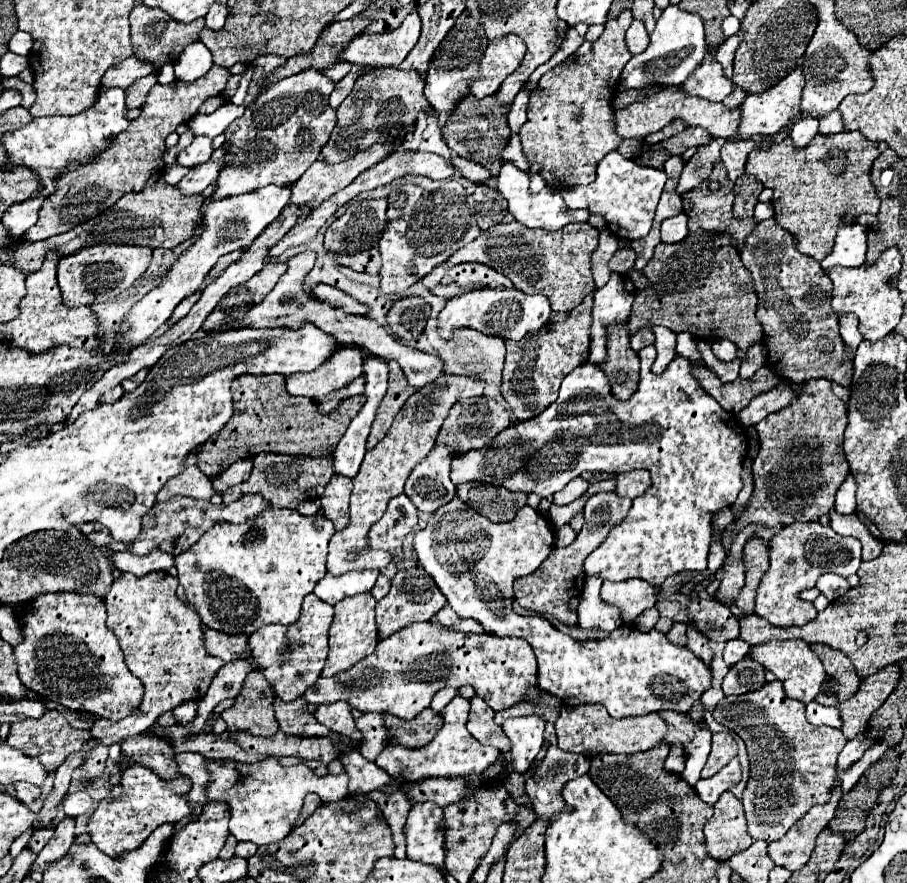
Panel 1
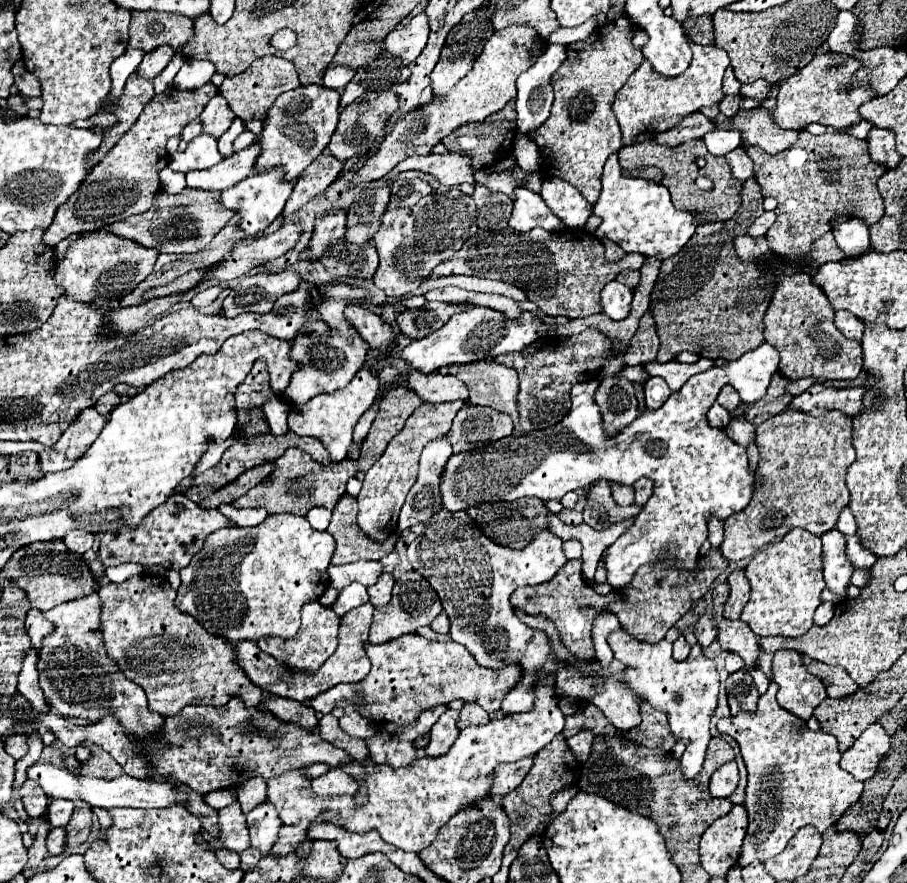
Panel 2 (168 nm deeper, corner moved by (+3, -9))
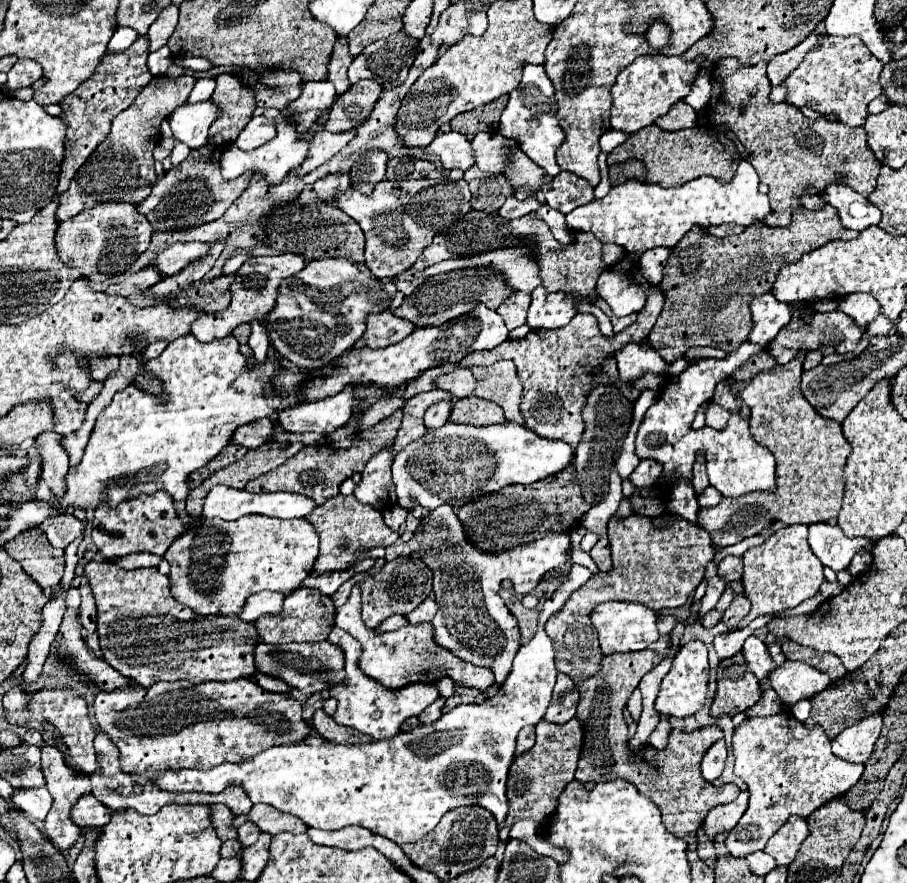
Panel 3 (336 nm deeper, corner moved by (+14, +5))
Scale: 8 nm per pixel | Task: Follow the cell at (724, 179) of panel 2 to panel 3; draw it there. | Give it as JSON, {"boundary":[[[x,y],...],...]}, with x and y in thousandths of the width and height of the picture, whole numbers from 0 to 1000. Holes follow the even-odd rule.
{"boundary":[[[716,142],[707,146],[707,151],[693,153],[689,162],[678,166],[671,173],[669,185],[676,187],[676,185],[687,185],[691,180],[707,180],[713,187],[713,205],[727,207],[729,212],[749,212],[773,198],[786,198],[791,205],[804,207],[810,198],[817,176],[813,173],[808,160],[804,160],[797,151],[791,151],[791,146],[786,144],[768,146],[768,144],[771,142],[751,148],[731,148],[724,142]],[[760,160],[762,164],[755,164]]]}

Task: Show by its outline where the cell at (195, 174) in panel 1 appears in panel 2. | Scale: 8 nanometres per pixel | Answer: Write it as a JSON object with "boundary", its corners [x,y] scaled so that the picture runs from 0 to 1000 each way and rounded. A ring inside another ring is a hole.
{"boundary":[[[278,162],[276,166],[258,173],[254,180],[245,180],[234,191],[207,194],[205,207],[207,207],[207,212],[214,212],[214,214],[247,216],[280,196],[284,171],[287,171],[287,162]]]}

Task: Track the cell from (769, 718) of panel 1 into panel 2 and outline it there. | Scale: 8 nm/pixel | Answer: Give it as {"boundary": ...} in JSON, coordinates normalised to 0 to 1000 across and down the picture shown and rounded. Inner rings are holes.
{"boundary":[[[849,771],[847,783],[836,794],[834,807],[818,805],[807,814],[792,817],[794,830],[805,832],[814,839],[816,855],[825,871],[825,891],[822,891],[820,914],[825,916],[827,934],[825,934],[825,943],[818,955],[816,973],[814,973],[814,980],[818,980],[818,982],[822,982],[831,975],[847,975],[847,973],[856,971],[858,966],[862,966],[867,955],[873,950],[873,946],[886,934],[895,934],[904,943],[911,941],[928,925],[928,921],[937,912],[942,912],[948,905],[950,894],[953,894],[953,887],[944,884],[935,873],[926,871],[924,862],[926,862],[928,853],[924,851],[924,841],[922,841],[920,832],[891,826],[889,817],[884,817],[882,812],[875,812],[873,807],[869,807],[867,803],[862,803],[858,798],[856,785],[858,785],[858,776],[853,771]]]}

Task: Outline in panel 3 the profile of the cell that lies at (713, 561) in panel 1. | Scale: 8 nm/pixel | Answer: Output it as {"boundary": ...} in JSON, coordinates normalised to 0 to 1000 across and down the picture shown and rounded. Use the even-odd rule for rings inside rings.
{"boundary":[[[768,518],[768,527],[764,529],[764,552],[766,552],[768,561],[773,558],[773,554],[782,552],[779,536],[777,536],[777,520],[775,518]]]}

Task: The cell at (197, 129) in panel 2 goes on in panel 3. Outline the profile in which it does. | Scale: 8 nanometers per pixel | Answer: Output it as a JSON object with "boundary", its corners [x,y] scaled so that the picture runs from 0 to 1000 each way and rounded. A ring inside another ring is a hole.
{"boundary":[[[222,87],[217,94],[215,94],[215,99],[213,99],[213,103],[211,103],[211,108],[208,108],[208,117],[219,117],[219,114],[228,114],[230,110],[233,110],[233,105],[235,105],[235,101],[237,101],[237,92],[233,89],[233,87]]]}

